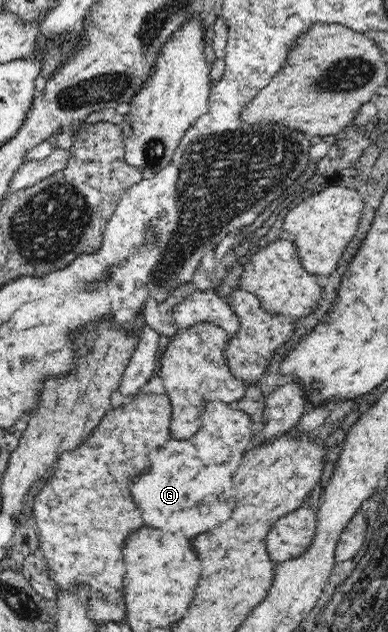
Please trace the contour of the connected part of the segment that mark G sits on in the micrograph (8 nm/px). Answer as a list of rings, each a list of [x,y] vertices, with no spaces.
[[[209,403],[202,420],[202,430],[198,430],[194,438],[170,440],[166,444],[166,460],[164,452],[154,456],[154,460],[158,460],[158,472],[146,472],[140,478],[134,478],[132,486],[136,508],[146,516],[146,524],[154,524],[154,528],[164,528],[174,534],[180,532],[186,538],[218,528],[229,520],[234,510],[230,500],[236,492],[232,478],[242,456],[251,448],[249,440],[254,437],[250,415],[228,403]]]

